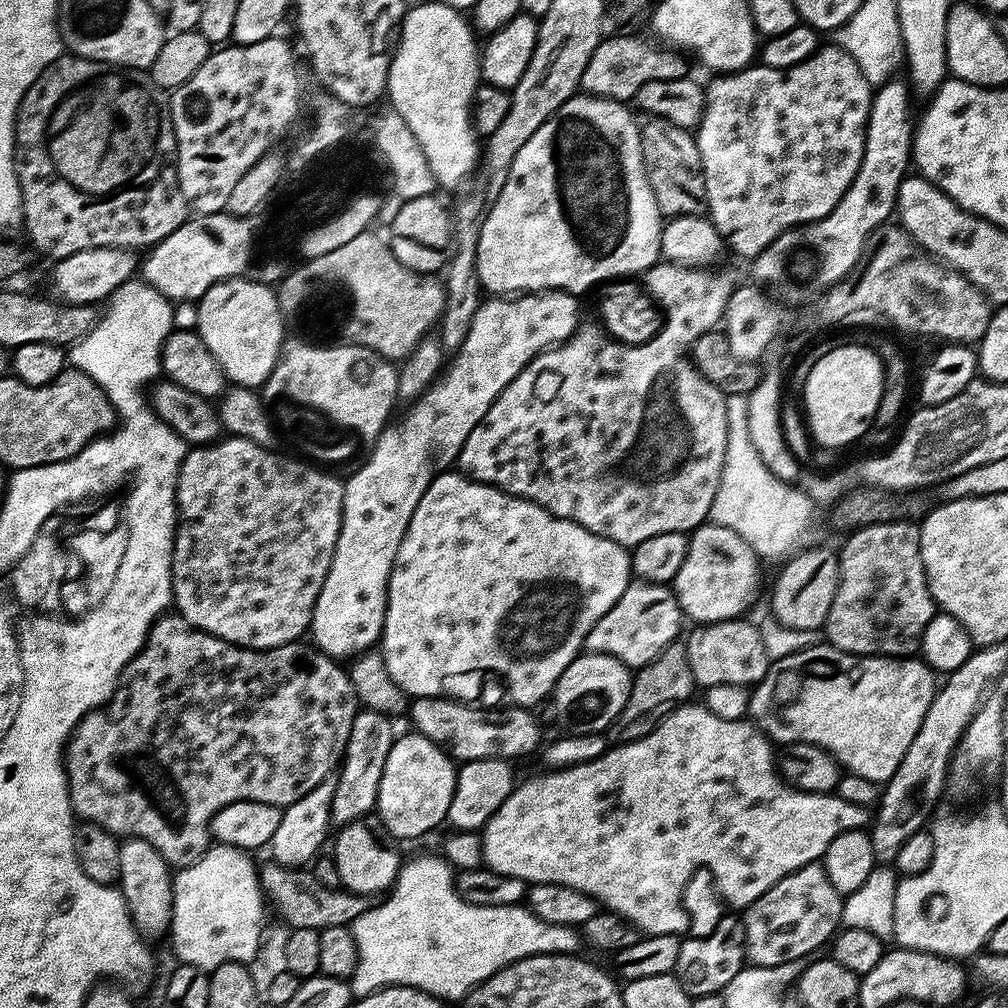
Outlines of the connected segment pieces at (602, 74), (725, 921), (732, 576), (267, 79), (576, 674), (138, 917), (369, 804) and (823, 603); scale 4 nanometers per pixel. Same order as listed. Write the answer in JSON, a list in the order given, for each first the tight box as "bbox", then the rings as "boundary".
[{"bbox":[580,36,689,102],"boundary":[[[610,36],[601,39],[594,54],[590,54],[590,62],[586,62],[586,70],[582,70],[580,88],[589,96],[606,96],[609,100],[628,102],[646,82],[683,80],[689,75],[689,61],[679,51],[651,39],[643,40],[640,36]]]},{"bbox":[674,914,745,998],"boundary":[[[724,914],[718,926],[706,937],[681,939],[678,950],[678,962],[674,973],[681,986],[688,991],[689,997],[695,998],[706,994],[723,993],[725,986],[745,967],[744,922],[739,915]]]},{"bbox":[671,522,760,625],"boundary":[[[705,522],[693,528],[688,538],[686,559],[671,582],[671,590],[681,613],[697,625],[713,624],[723,620],[734,620],[745,615],[744,612],[756,600],[760,588],[760,567],[754,549],[742,542],[734,530]]]},{"bbox":[168,34,300,216],"boundary":[[[280,34],[267,36],[262,42],[253,44],[232,42],[227,46],[217,47],[208,55],[206,62],[202,62],[202,67],[194,73],[194,78],[190,78],[190,82],[182,82],[182,86],[171,89],[168,109],[172,115],[172,129],[176,135],[176,177],[180,183],[182,198],[188,203],[193,213],[201,216],[225,211],[230,194],[235,184],[242,178],[242,174],[246,174],[250,166],[254,166],[263,156],[269,155],[275,149],[272,147],[287,134],[288,127],[295,122],[296,115],[300,112],[300,72],[296,69],[296,56],[292,53],[291,46],[280,37]]]},{"bbox":[550,652,633,733],"boundary":[[[584,652],[562,670],[562,678],[558,678],[553,688],[550,704],[556,707],[556,716],[565,724],[569,733],[603,732],[619,721],[622,710],[626,706],[626,698],[632,689],[633,673],[618,658]]]},{"bbox":[118,839,173,938],"boundary":[[[125,839],[120,845],[120,879],[118,887],[126,898],[132,921],[145,937],[152,938],[155,932],[167,933],[172,926],[172,881],[173,869],[145,840]]]},{"bbox":[332,708,394,826],"boundary":[[[372,708],[357,711],[354,726],[350,726],[350,738],[346,742],[344,759],[336,776],[336,789],[332,799],[333,825],[343,826],[355,820],[363,820],[375,809],[382,770],[386,770],[386,758],[390,754],[394,739],[392,724],[393,721],[383,712],[375,712]]]},{"bbox":[771,546,840,630],"boundary":[[[809,546],[796,553],[783,565],[784,568],[776,576],[776,585],[772,588],[772,612],[771,615],[782,626],[790,626],[790,630],[820,630],[828,621],[830,606],[834,602],[834,594],[838,590],[838,578],[840,577],[840,558],[835,551],[828,548],[816,548]]]}]

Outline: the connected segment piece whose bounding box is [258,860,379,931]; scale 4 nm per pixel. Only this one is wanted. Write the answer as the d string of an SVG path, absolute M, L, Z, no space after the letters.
M273 860L266 861L267 863L264 865L262 864L259 867L258 875L260 877L261 882L261 891L264 893L265 897L267 898L267 901L271 904L271 902L274 904L277 912L282 916L280 917L283 920L283 923L285 925L288 925L291 929L314 929L316 931L320 931L321 929L325 928L326 926L340 926L340 925L351 925L354 918L360 917L362 914L366 912L366 910L374 909L379 904L379 899L376 896L362 896L358 895L357 892L351 892L348 889L345 888L337 888L338 890L334 888L330 888L328 886L324 886L318 879L314 878L310 873L306 872L307 869L304 868L295 868L292 866L285 866L283 864L277 864Z

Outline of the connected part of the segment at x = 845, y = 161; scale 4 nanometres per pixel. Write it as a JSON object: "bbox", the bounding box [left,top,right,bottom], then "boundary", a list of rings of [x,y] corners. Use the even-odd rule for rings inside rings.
{"bbox":[695,43,873,258],"boundary":[[[825,43],[817,48],[815,54],[798,62],[798,66],[789,68],[768,68],[766,65],[757,63],[755,66],[740,69],[739,72],[726,72],[717,75],[716,80],[706,84],[704,88],[704,114],[695,129],[696,145],[698,154],[702,158],[702,170],[706,178],[706,205],[707,215],[712,225],[720,231],[724,243],[729,249],[733,248],[740,256],[754,258],[774,242],[774,238],[781,236],[787,228],[795,228],[797,224],[809,224],[818,218],[826,218],[838,206],[844,191],[854,182],[858,170],[862,166],[864,157],[864,143],[866,142],[866,126],[868,115],[872,105],[873,85],[858,70],[858,62],[850,58],[850,54],[839,43]]]}

